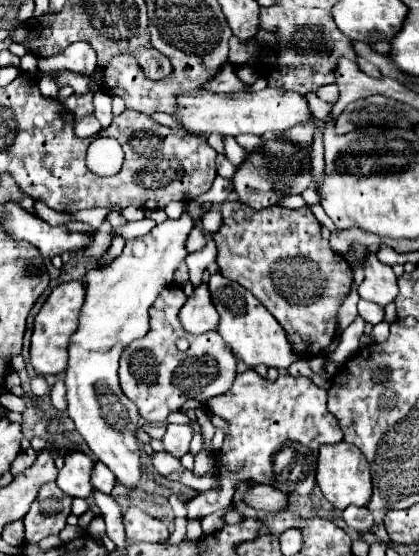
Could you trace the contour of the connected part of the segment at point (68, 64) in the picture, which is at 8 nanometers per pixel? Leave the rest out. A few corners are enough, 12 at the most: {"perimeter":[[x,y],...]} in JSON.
{"perimeter":[[88,43],[68,45],[40,59],[46,73],[68,69],[92,77],[98,71],[96,51]]}

